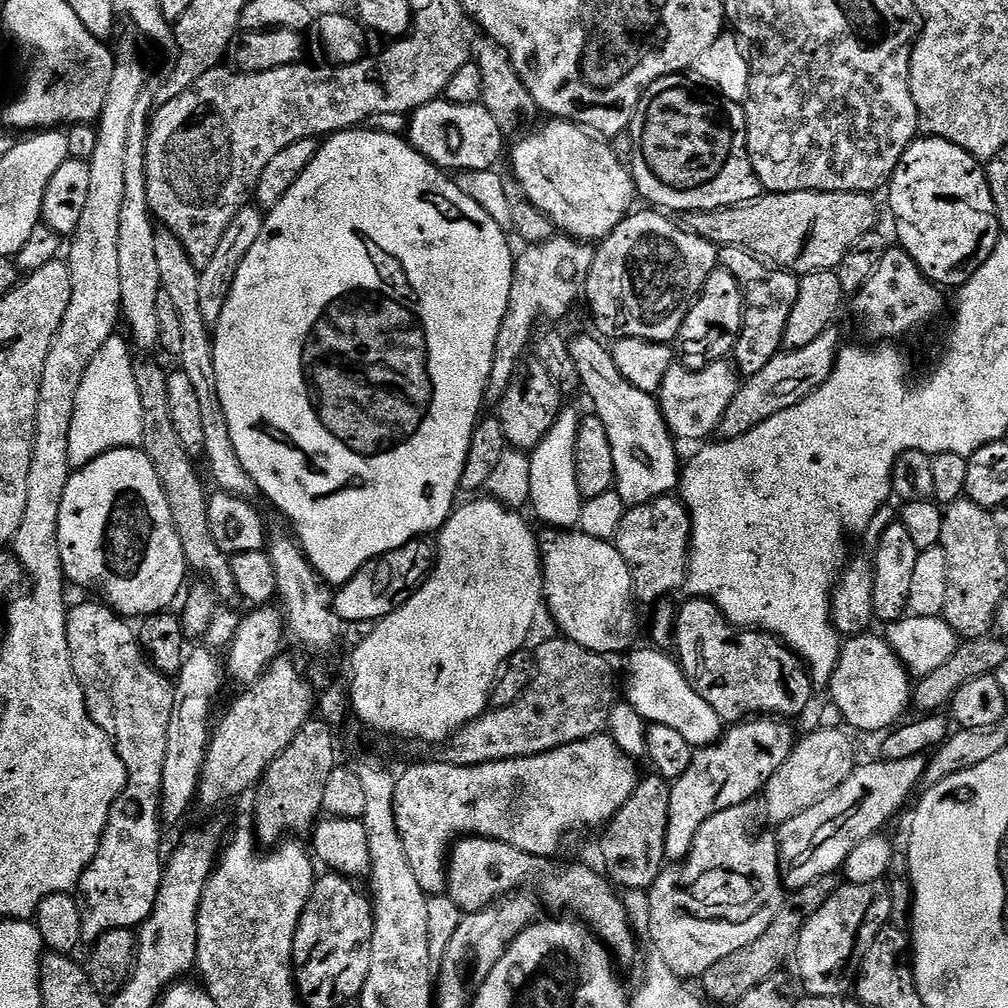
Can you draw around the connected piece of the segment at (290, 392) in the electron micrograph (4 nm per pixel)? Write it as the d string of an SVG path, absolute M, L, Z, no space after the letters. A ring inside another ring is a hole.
M357 126L345 128L343 132L333 132L321 143L319 152L314 154L312 164L306 166L306 170L298 178L298 182L294 182L294 186L290 186L290 190L286 190L286 198L282 198L282 202L278 202L278 206L274 206L265 215L262 234L258 234L258 242L254 242L254 246L250 246L250 254L246 254L246 258L242 258L242 266L238 266L238 274L232 283L230 298L226 302L226 306L222 306L220 320L214 325L212 353L214 354L218 398L222 402L222 410L226 410L226 426L230 426L230 442L234 442L238 462L242 462L246 474L250 474L250 478L256 483L257 493L261 497L264 495L296 527L295 539L304 555L308 557L309 564L325 585L339 586L350 582L350 578L354 578L356 571L366 562L376 560L388 552L406 546L404 532L410 528L410 524L418 512L426 514L428 533L436 534L441 529L436 524L436 520L440 520L444 524L448 521L449 516L444 512L444 504L449 504L453 509L457 507L458 485L464 469L464 457L470 450L472 435L482 416L480 407L486 404L488 379L490 378L490 370L494 366L494 346L498 342L498 330L502 326L502 318L506 314L510 302L514 251L512 252L511 246L508 245L508 238L510 238L509 233L502 226L498 226L498 222L478 202L467 197L447 171L431 164L417 148L408 143L403 135L395 136L392 132L371 132L368 126Z

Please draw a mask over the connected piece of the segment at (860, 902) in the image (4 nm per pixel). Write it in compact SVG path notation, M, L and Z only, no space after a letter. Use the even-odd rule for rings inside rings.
M841 883L832 897L808 919L804 929L800 932L800 938L796 943L794 953L795 975L800 975L799 983L805 984L807 991L814 996L847 996L854 988L854 972L848 969L848 963L856 952L856 935L861 932L869 941L878 938L884 928L889 927L892 916L892 896L888 893L887 883L875 884L850 884Z

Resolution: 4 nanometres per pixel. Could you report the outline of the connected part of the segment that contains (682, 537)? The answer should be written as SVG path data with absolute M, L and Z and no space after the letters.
M675 495L631 505L618 526L614 543L630 570L632 591L641 605L655 605L660 602L655 600L685 587L692 546L692 516L683 500Z

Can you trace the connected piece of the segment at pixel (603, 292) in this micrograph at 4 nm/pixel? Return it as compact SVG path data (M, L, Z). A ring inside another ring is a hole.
M639 210L633 211L631 214L624 217L624 221L620 223L609 236L605 236L599 241L598 247L596 248L596 257L590 266L588 281L584 283L583 295L586 297L586 300L588 296L588 308L592 311L593 322L596 323L597 330L595 329L595 331L599 333L601 337L609 336L609 341L612 342L622 339L644 339L653 340L660 344L668 344L669 342L675 341L676 335L680 332L682 322L690 310L690 306L696 301L697 296L700 295L706 278L710 278L710 274L718 267L717 245L712 244L708 240L703 240L700 236L695 236L693 232L687 231L681 227L677 221L676 225L674 221L667 220L667 218L672 218L661 214L659 211L647 211L648 212L639 212Z

